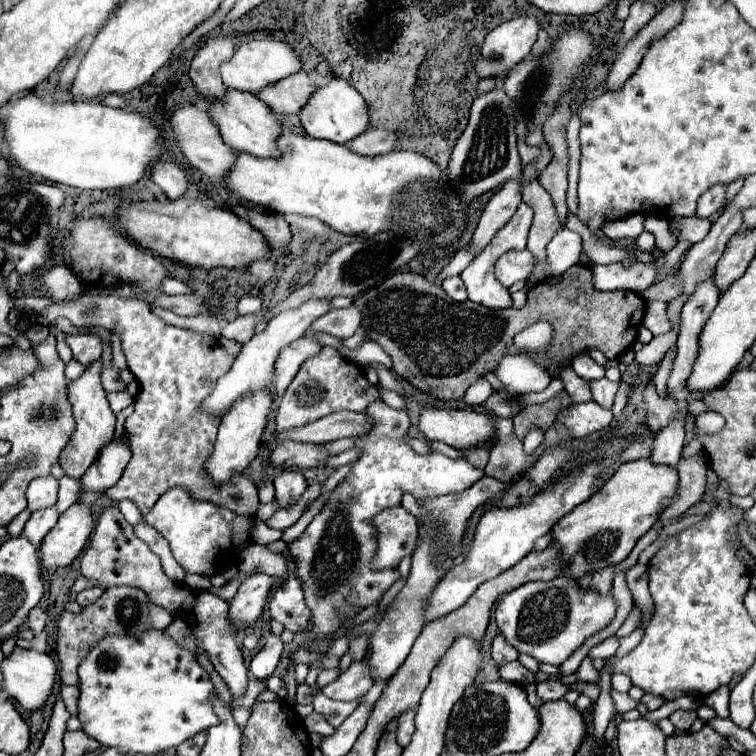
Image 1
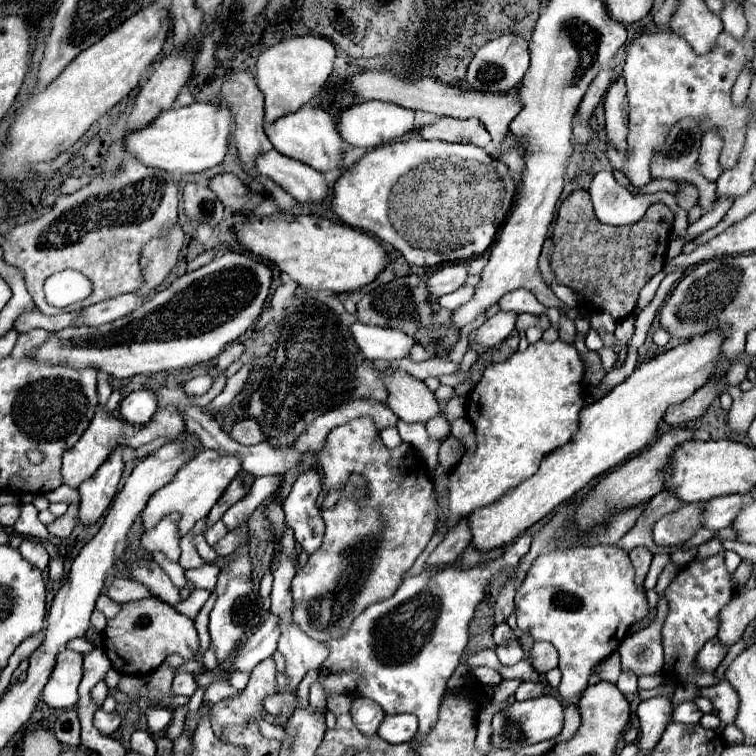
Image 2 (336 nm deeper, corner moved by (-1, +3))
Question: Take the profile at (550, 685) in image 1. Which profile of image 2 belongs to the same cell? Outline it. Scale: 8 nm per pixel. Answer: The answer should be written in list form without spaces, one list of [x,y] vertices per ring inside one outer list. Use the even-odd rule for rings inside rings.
[[[523,681],[515,693],[517,701],[527,701],[527,699],[535,699],[535,697],[541,697],[545,693],[545,687],[541,683],[535,683],[535,681]]]

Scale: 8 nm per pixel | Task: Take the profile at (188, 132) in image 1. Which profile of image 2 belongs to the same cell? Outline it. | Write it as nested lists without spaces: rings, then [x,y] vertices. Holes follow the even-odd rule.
[[[277,149],[259,157],[257,169],[261,177],[271,177],[299,203],[323,203],[329,195],[329,185],[323,173],[279,153]]]

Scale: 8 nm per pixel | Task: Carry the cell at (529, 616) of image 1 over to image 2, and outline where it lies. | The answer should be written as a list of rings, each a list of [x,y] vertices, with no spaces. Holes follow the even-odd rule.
[[[595,545],[595,547],[567,547],[567,549],[547,549],[543,551],[533,567],[529,569],[523,585],[515,595],[515,603],[519,605],[517,611],[517,625],[521,631],[529,633],[535,641],[549,641],[559,651],[559,669],[563,673],[559,695],[567,703],[565,707],[565,729],[567,739],[575,735],[581,725],[579,715],[579,699],[587,689],[587,681],[593,669],[607,659],[611,653],[617,651],[621,641],[627,637],[627,631],[633,623],[641,621],[649,613],[647,595],[643,589],[635,585],[635,569],[633,563],[621,547],[615,545]]]

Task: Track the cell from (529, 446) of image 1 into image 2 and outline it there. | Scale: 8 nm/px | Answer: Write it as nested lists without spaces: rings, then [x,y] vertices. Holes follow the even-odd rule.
[[[467,519],[459,521],[457,527],[453,527],[445,539],[437,545],[437,549],[429,555],[427,565],[429,567],[439,567],[439,565],[451,565],[457,561],[457,557],[467,549],[471,543],[471,531],[467,525]]]

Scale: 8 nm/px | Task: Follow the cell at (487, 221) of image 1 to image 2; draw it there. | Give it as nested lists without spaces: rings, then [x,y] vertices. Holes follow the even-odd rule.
[[[453,263],[453,265],[443,265],[437,269],[429,279],[427,279],[427,289],[431,297],[439,299],[441,295],[447,295],[455,289],[459,289],[467,279],[467,265],[465,263]]]

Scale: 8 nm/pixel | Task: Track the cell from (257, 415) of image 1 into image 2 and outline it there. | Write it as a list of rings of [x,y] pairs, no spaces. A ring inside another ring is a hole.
[[[203,449],[189,463],[185,463],[175,473],[175,477],[147,501],[147,507],[143,509],[143,515],[141,515],[143,533],[153,529],[163,517],[167,517],[171,513],[179,513],[181,515],[181,519],[179,519],[179,535],[181,537],[187,535],[199,519],[207,517],[211,507],[223,495],[227,485],[235,479],[239,469],[241,469],[239,459],[235,459],[235,457],[219,457],[211,449]]]

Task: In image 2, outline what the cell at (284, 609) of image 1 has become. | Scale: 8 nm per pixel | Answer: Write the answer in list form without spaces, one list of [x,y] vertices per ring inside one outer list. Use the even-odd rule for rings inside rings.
[[[309,467],[301,471],[291,493],[283,503],[287,525],[295,531],[297,543],[311,555],[319,549],[325,523],[321,519],[321,509],[317,507],[317,497],[321,493],[321,471]]]

